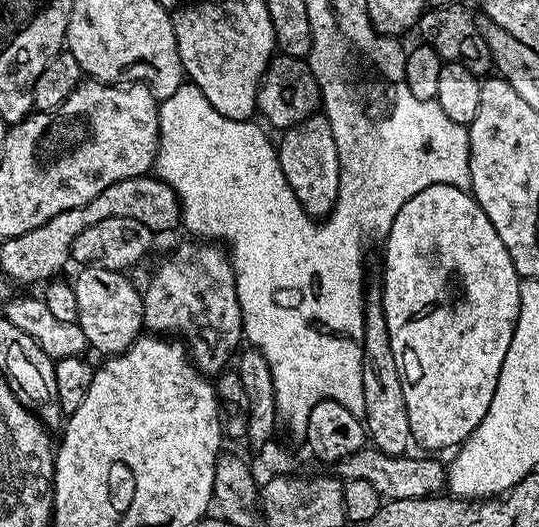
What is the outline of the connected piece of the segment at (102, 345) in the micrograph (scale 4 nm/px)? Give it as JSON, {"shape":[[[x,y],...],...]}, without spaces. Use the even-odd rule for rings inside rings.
{"shape":[[[98,264],[82,267],[80,271],[71,280],[75,298],[79,301],[77,324],[83,330],[92,351],[102,352],[105,358],[118,356],[134,344],[145,328],[142,289],[136,288],[125,272],[107,270]]]}

